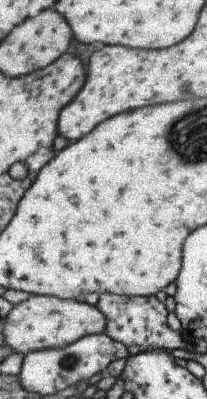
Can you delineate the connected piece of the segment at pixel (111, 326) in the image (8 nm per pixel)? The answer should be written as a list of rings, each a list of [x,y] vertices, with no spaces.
[[[101,293],[95,308],[102,314],[105,321],[103,334],[117,341],[124,347],[142,346],[144,349],[167,349],[168,351],[184,349],[187,342],[180,332],[172,331],[167,326],[168,312],[162,302],[155,296],[126,297],[113,293]]]

